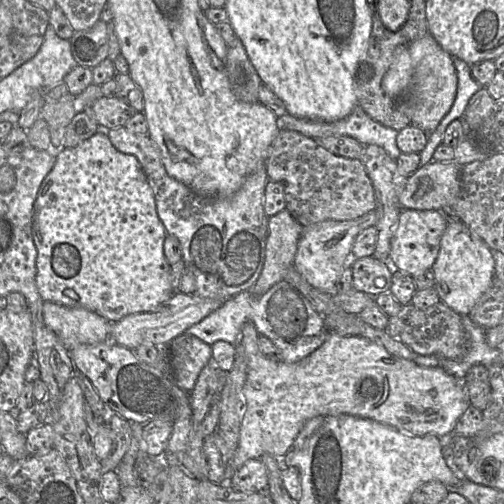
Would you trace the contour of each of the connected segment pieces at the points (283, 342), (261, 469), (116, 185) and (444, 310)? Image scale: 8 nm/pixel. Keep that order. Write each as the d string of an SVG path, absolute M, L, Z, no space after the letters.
M282 280L261 296L255 295L250 291L236 294L199 323L188 328L184 334L194 336L210 346L217 341L226 341L235 346L235 344L239 344L242 341L243 325L249 321L253 322L260 335L266 336L275 344L281 353L282 361L289 364L309 356L324 344L330 333L333 333L326 329L324 318L314 310L304 294L291 283Z
M261 459L249 460L232 474L227 483L240 492L266 492L268 488L267 468Z
M103 129L75 147L62 147L55 151L55 164L40 186L32 216L33 240L37 248L35 282L40 296L44 301L85 308L109 322L119 321L130 314L155 312L174 295L174 292L170 281L171 265L165 258L163 248L167 232L158 217L154 193L142 165L134 155L118 151L111 143L107 131Z
M441 301L424 310L416 308L412 303L402 306L396 316L389 317L387 332L418 355L461 361L469 353L471 347L471 341L463 327L461 315Z

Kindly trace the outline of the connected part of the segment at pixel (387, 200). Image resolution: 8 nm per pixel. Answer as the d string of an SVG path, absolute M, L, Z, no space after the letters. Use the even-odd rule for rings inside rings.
M374 144L364 146L362 163L373 184L376 197L378 238L373 257L388 262L391 242L398 226L399 216L403 210L399 203L399 197L405 188L407 177L399 173L396 160L392 159L382 147Z

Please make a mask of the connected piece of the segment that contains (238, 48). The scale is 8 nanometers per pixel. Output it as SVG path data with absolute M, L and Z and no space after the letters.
M237 35L228 47L225 71L229 86L239 100L259 102L258 92L263 83Z

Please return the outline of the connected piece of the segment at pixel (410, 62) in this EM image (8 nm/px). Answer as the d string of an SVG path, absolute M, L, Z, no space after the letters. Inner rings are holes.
M427 32L425 36L400 45L382 79L382 88L394 100L406 103L411 125L433 132L451 109L457 91L457 74L453 57Z

